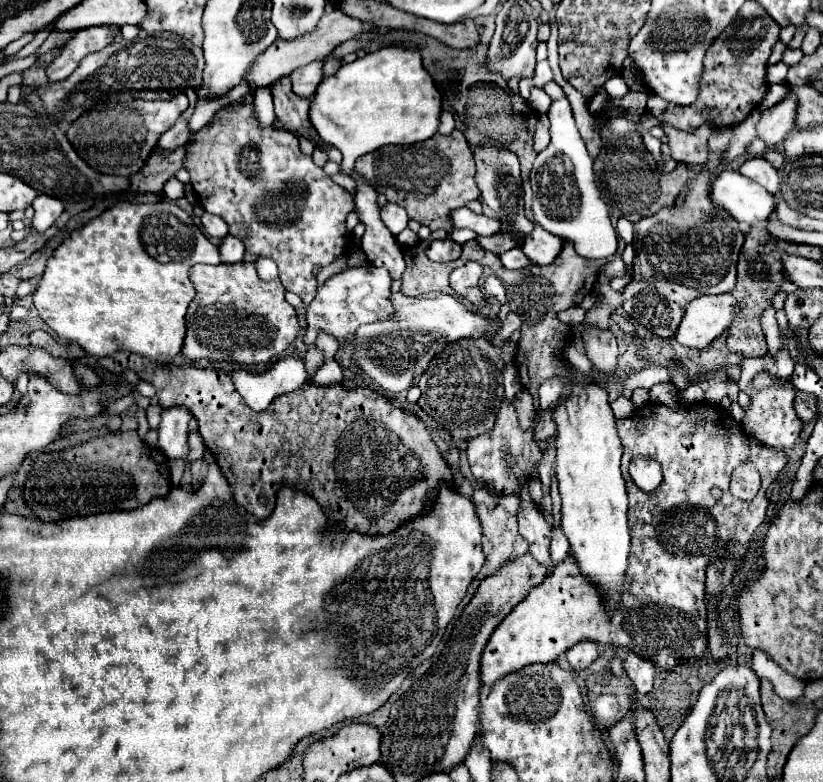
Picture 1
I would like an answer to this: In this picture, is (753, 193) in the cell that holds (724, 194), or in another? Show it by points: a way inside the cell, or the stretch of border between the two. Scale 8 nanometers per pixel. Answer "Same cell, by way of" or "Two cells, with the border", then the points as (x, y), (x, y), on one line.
Same cell, by way of (738, 193)

